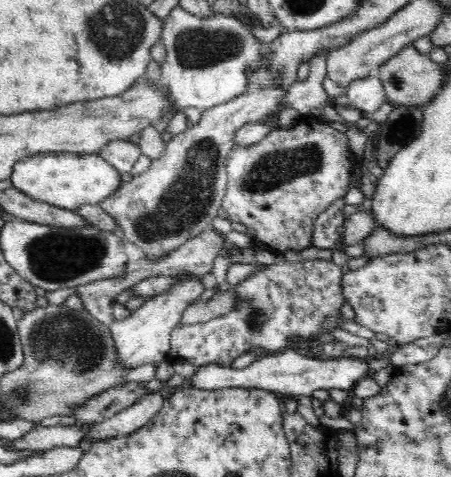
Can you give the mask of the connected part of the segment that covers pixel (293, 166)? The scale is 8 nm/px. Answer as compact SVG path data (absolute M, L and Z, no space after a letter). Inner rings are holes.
M304 120L299 124L292 126L288 129L276 129L266 136L261 142L256 145L249 145L248 147L240 147L235 145L232 151L228 154L226 160L226 174L227 174L227 186L224 198L222 198L222 208L226 210L229 220L233 223L240 223L246 225L247 228L252 228L256 235L253 236L255 244L261 248L270 250L278 256L282 256L288 250L304 250L310 247L312 240L312 230L314 230L314 224L320 214L323 214L334 201L338 198L344 198L346 193L350 190L350 174L352 174L352 168L354 167L354 157L349 149L349 141L346 134L331 127L330 124L323 123L316 126L312 126L306 123Z

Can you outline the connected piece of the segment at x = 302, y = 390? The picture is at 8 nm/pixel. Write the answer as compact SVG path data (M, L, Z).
M288 348L280 353L262 355L258 360L242 369L236 369L227 365L220 366L216 363L199 366L188 382L186 382L186 386L209 391L230 387L260 388L274 391L283 397L312 397L312 392L320 390L320 388L324 388L324 390L332 390L332 388L350 390L353 381L366 376L369 376L369 369L365 361L352 361L348 357L322 361L300 356L300 354Z

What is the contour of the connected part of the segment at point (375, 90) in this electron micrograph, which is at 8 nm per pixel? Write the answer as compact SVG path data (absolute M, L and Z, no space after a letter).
M376 75L353 81L345 89L350 105L368 114L376 112L387 102L382 82Z

